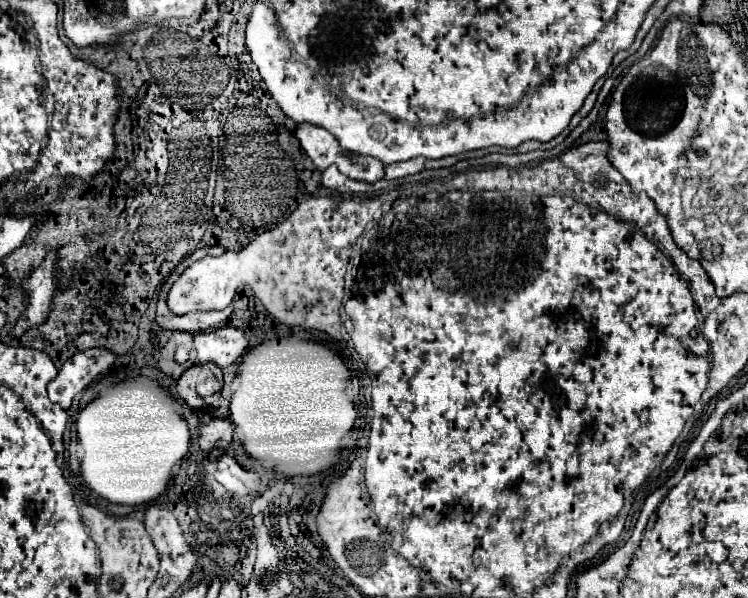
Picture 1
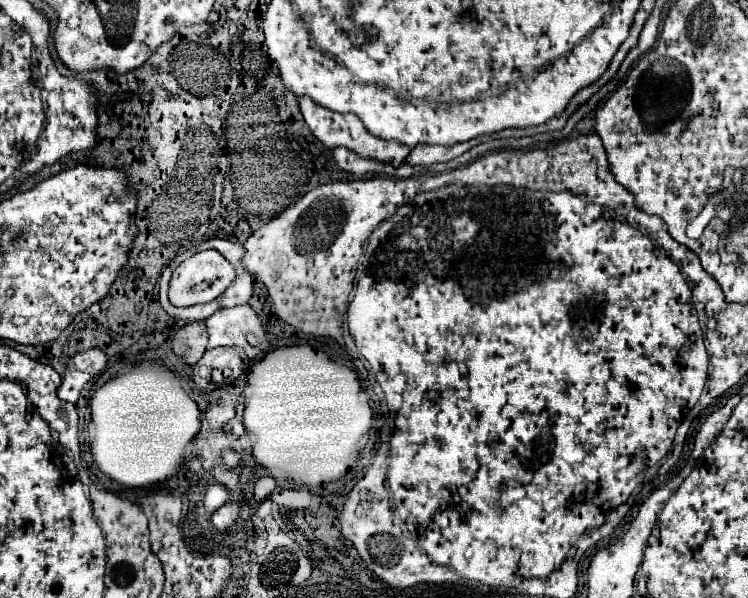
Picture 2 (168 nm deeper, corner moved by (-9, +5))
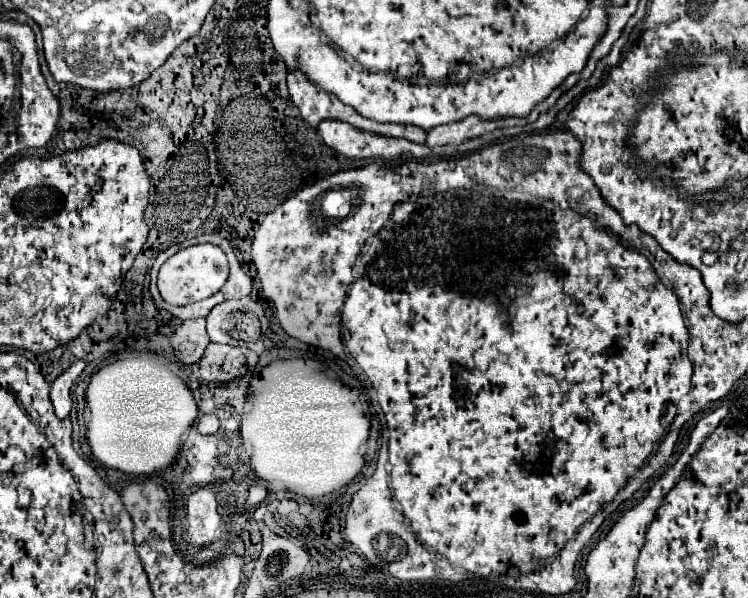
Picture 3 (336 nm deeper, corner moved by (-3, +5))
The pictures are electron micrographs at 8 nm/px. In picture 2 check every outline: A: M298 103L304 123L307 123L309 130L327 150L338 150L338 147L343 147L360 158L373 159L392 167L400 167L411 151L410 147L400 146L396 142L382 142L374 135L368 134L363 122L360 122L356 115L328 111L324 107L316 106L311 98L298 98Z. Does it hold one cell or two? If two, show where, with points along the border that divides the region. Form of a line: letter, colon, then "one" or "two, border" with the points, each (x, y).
A: one

